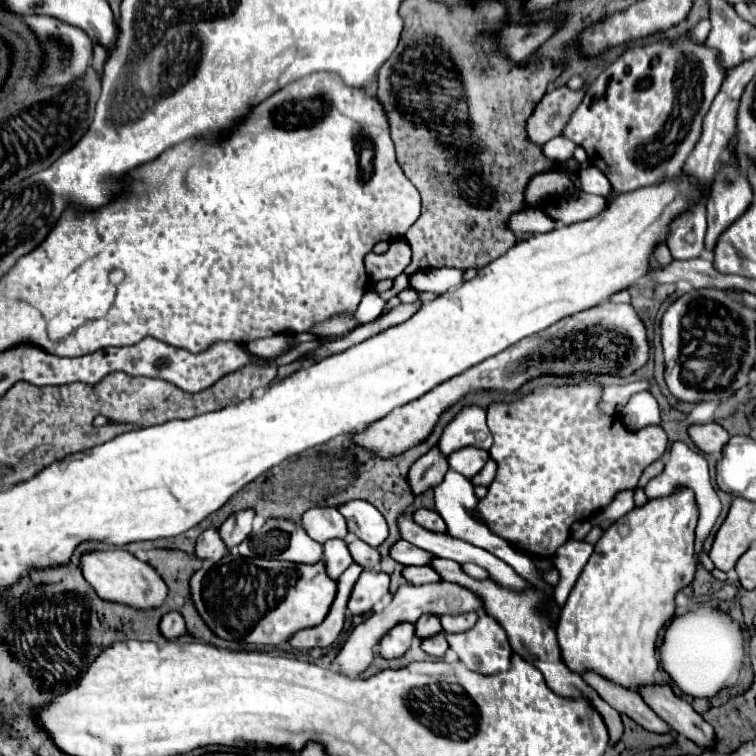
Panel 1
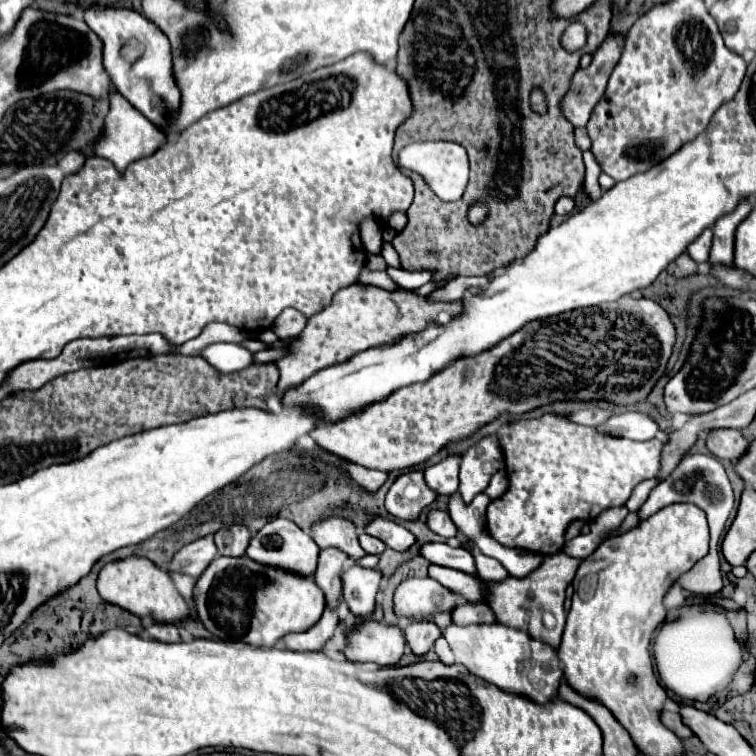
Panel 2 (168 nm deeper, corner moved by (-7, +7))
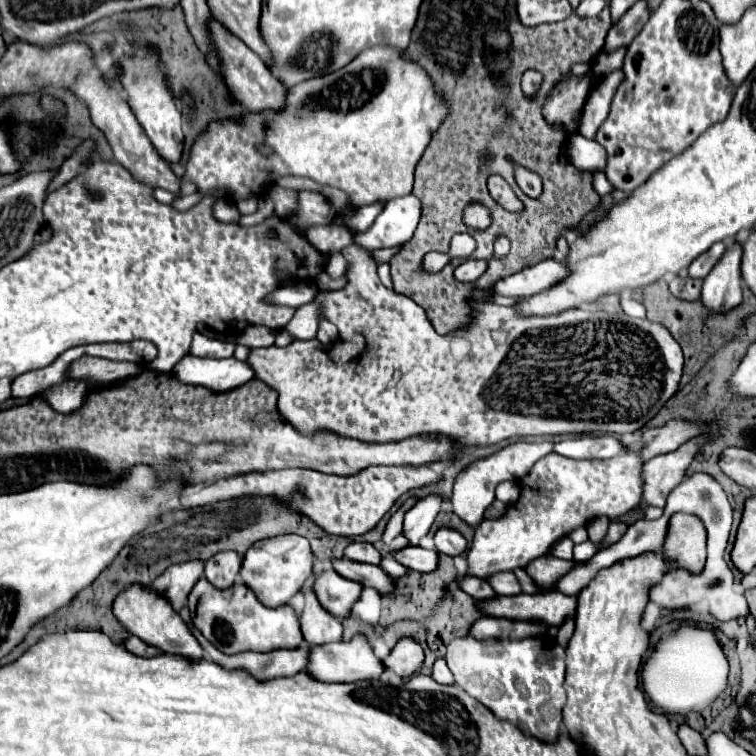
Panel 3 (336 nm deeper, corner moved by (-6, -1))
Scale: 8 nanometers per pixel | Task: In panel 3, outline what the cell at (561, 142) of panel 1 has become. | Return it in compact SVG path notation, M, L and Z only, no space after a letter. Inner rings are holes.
M579 133L569 137L567 157L571 159L573 167L577 167L579 171L587 171L587 173L605 171L607 151L603 151L603 147L599 143L589 141L589 139L581 137Z

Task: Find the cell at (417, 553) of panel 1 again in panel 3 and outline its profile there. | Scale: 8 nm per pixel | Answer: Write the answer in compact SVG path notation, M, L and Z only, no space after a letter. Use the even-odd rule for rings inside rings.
M461 577L457 579L459 587L469 593L471 597L475 597L477 601L489 601L493 597L497 597L497 593L493 591L493 587L487 583L487 581L481 581L477 577Z

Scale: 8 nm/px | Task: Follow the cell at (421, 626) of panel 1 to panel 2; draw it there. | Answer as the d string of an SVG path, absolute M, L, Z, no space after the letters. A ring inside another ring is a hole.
M418 621L418 623L410 623L404 629L408 647L416 653L416 655L424 655L438 637L442 637L440 627L436 627L436 623L428 623L428 621Z

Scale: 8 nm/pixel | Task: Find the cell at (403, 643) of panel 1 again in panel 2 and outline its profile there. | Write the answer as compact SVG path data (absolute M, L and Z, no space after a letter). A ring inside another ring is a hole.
M364 621L348 635L344 655L350 661L372 661L378 665L396 665L408 643L400 627L388 627L378 621Z

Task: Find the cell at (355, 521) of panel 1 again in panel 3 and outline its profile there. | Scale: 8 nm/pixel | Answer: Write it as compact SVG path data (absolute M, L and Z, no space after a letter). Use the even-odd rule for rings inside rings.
M405 547L401 551L397 551L393 555L401 565L413 569L413 571L421 571L421 573L431 573L437 567L437 559L439 553L437 551L429 551L423 547Z

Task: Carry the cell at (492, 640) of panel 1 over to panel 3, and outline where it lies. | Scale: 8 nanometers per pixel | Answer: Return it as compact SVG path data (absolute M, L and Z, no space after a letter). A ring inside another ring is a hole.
M465 637L447 645L445 661L455 675L455 685L491 709L499 721L509 721L539 741L557 741L565 703L565 649L557 641L553 643L549 637L483 641Z

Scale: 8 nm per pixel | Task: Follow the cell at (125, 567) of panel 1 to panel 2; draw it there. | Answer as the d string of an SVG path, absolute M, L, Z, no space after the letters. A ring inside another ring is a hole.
M132 555L132 557L118 559L118 561L104 565L98 573L96 587L98 587L98 593L104 601L118 605L138 617L150 615L156 621L176 623L176 621L190 615L188 605L186 605L184 597L178 593L178 589L174 587L170 575L166 571L162 571L160 567L156 567L150 559L144 559L144 557Z

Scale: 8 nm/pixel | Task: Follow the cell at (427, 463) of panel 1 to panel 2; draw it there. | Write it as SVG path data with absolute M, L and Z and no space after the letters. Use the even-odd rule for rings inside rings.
M414 469L398 475L386 495L386 509L398 519L416 519L420 511L436 499L436 493L424 483L424 471Z

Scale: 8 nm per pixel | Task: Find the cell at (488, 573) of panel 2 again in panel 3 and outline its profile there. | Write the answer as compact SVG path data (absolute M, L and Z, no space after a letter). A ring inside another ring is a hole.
M511 571L493 575L493 577L489 579L489 585L491 585L499 595L519 595L519 593L521 593L519 579L517 579Z

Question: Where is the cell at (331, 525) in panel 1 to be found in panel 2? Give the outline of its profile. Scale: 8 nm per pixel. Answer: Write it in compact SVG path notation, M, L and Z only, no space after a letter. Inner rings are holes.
M322 517L310 527L312 537L320 549L326 547L338 547L346 551L352 559L358 559L364 555L362 547L358 545L358 533L352 521L346 521L344 517Z

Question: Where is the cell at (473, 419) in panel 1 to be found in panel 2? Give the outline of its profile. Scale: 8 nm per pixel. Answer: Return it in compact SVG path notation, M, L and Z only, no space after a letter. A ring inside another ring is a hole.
M452 453L444 457L440 463L428 467L424 471L428 487L432 487L440 495L450 495L458 489L458 465L460 465L460 455Z

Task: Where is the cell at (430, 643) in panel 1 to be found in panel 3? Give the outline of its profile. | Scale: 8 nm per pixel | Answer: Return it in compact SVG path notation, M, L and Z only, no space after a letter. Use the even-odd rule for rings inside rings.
M437 659L435 661L435 665L433 665L433 675L431 675L437 683L441 683L441 685L453 685L455 681L453 681L453 675L451 675L451 671L449 671L449 667L447 667L447 663L445 663L445 659Z

